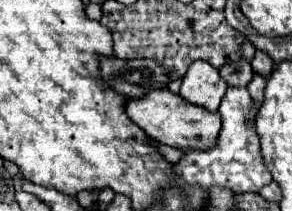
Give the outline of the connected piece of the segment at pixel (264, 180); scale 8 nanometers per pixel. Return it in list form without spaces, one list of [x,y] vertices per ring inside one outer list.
[[[228,87],[224,95],[224,105],[220,105],[222,129],[218,141],[210,149],[186,149],[182,159],[172,165],[174,173],[186,185],[198,185],[208,191],[210,187],[226,187],[232,193],[258,193],[272,181],[270,171],[264,165],[264,157],[260,153],[260,137],[256,133],[254,121],[248,119],[254,101],[246,87]]]

